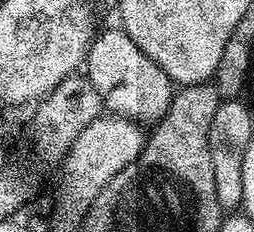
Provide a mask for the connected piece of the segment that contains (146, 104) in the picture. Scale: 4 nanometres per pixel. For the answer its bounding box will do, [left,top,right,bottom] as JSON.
[86,26,174,122]

